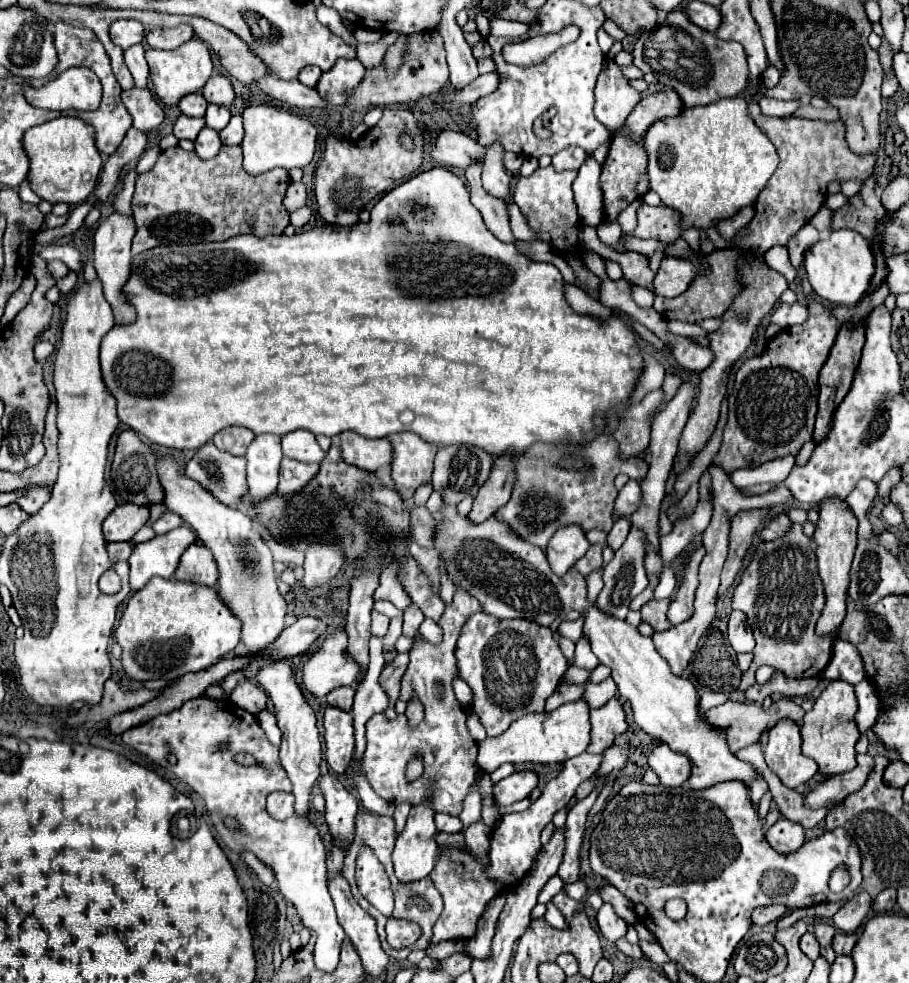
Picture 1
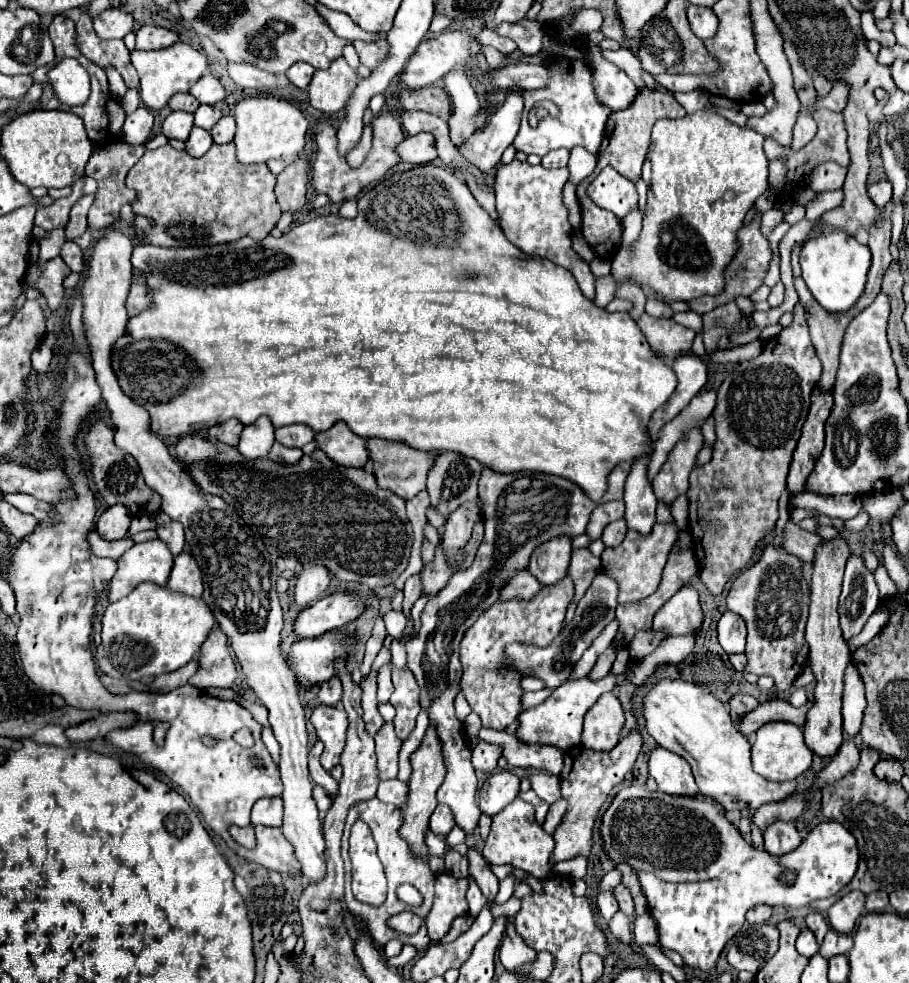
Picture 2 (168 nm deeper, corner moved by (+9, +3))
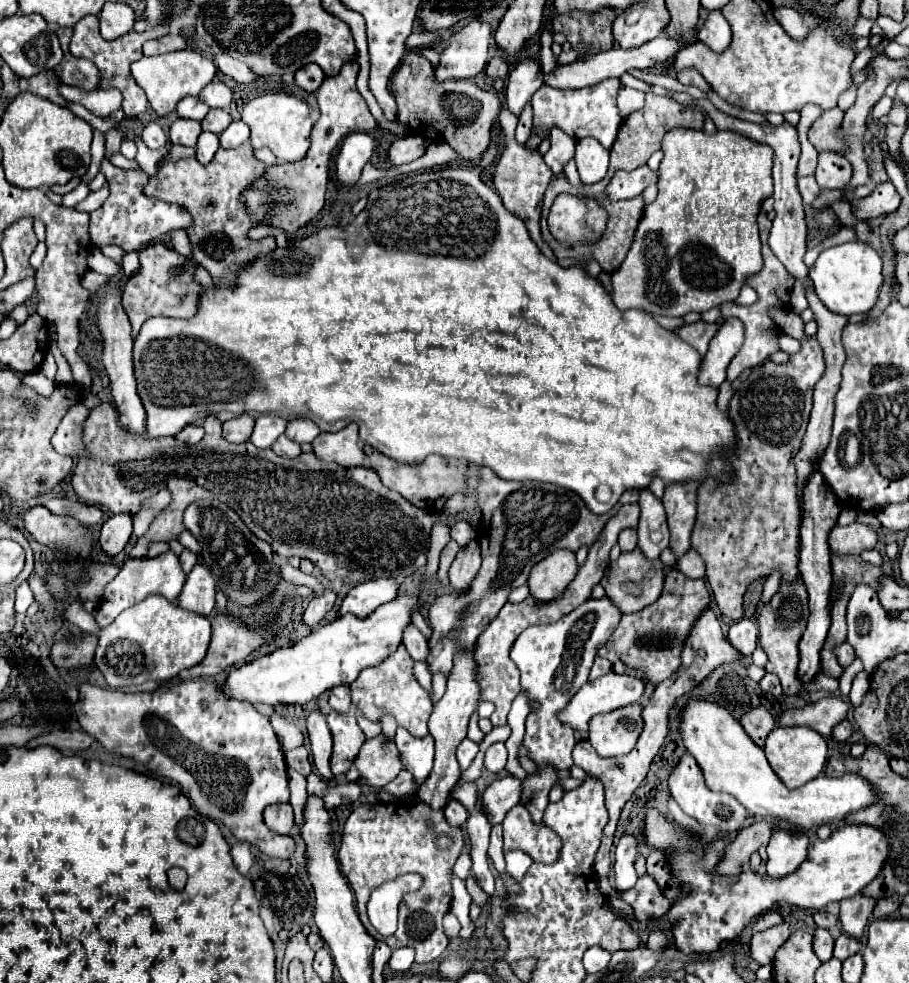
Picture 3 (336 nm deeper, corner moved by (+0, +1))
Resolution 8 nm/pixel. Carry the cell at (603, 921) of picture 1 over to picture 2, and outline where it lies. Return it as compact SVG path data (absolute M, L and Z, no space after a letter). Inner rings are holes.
M608 889L598 895L598 909L606 921L612 919L612 915L618 911L618 901L614 897L614 889Z

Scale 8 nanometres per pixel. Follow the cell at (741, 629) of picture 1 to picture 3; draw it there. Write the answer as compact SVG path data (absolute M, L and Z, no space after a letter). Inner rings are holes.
M739 619L731 625L729 643L741 653L741 655L751 655L757 647L757 625L753 619Z

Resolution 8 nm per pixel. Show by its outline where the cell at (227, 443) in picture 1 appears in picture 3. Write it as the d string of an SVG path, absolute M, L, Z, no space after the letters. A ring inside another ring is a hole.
M241 415L237 419L225 421L223 423L223 437L229 443L245 443L245 441L249 441L249 437L253 433L253 425L255 425L255 421L249 415Z

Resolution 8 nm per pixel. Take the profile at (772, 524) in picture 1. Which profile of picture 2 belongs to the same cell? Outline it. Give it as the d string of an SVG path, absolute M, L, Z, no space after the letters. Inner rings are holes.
M788 521L786 529L784 529L784 551L788 551L790 555L796 555L802 563L814 563L814 555L818 545L824 539L820 535L808 533L804 531L800 525Z

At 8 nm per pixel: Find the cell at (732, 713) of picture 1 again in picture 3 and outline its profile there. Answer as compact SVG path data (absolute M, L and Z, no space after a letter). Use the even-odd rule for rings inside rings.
M825 697L825 699L819 699L819 701L809 703L805 707L783 711L777 725L781 725L781 727L803 725L803 727L815 729L823 737L829 737L831 729L839 721L845 719L847 707L849 705L839 697Z

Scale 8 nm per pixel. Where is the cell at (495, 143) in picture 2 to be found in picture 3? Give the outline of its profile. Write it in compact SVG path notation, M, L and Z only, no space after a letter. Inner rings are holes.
M523 59L507 77L507 107L509 111L519 117L523 107L531 101L533 93L543 85L543 73L539 59Z

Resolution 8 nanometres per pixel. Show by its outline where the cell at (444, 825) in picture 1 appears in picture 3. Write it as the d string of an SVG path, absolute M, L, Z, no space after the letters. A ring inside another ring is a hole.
M449 801L443 815L451 827L461 827L467 821L467 809L459 801Z

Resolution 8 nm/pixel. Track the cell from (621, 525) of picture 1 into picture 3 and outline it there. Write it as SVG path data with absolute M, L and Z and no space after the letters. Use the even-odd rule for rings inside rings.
M625 529L619 533L619 547L621 551L633 551L637 547L637 531L635 529Z

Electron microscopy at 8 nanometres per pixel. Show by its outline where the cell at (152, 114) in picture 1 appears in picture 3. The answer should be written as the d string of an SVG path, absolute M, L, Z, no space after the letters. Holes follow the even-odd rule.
M149 121L145 125L145 131L143 131L143 141L145 141L145 145L149 149L159 149L159 147L165 145L167 135L163 133L163 129L161 129L161 125L157 121Z

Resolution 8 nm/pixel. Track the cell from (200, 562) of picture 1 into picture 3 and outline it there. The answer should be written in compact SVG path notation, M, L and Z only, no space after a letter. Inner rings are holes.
M203 565L193 567L193 571L187 575L187 581L177 603L187 611L195 611L205 617L211 615L215 607L215 581L207 567Z

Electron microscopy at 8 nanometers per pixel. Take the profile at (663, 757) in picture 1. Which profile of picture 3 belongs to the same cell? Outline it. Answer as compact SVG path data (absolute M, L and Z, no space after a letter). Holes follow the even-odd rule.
M683 755L679 759L679 763L671 769L671 775L669 775L669 791L675 797L675 801L681 805L681 809L689 817L697 819L701 825L719 827L721 833L739 831L745 825L745 819L747 819L745 807L733 795L729 795L729 793L715 793L715 791L707 789L705 783L703 783L701 769L699 769L697 761L691 755Z

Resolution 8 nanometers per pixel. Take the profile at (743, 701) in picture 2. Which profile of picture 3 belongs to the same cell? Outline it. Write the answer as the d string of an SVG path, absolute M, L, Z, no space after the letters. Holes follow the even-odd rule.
M755 707L747 713L743 713L741 717L741 725L747 731L747 735L759 745L763 747L765 737L769 735L769 731L775 727L775 719L773 715L765 709L765 707Z

